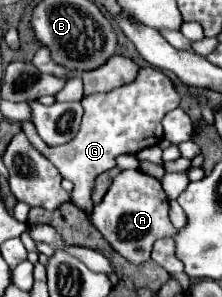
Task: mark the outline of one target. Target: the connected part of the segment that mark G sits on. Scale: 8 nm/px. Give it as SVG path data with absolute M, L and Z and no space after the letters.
M146 66L140 70L138 78L126 86L118 86L104 94L90 94L82 100L84 116L82 126L78 134L62 144L62 146L48 146L42 142L42 138L36 134L36 128L32 122L22 122L22 130L32 146L38 148L40 154L44 154L62 174L62 178L68 178L74 188L70 192L72 204L80 208L86 216L90 216L92 210L92 188L94 180L116 166L116 158L120 154L136 154L148 146L160 144L162 140L162 118L168 110L178 108L180 94L176 92L172 80L156 70L154 66Z

